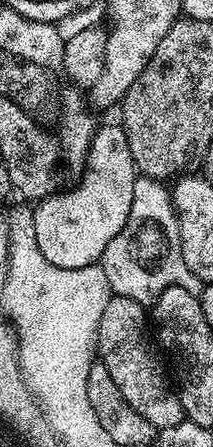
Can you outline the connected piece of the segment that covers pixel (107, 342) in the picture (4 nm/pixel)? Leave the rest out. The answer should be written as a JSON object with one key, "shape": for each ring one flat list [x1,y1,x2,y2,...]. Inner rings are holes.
{"shape":[[115,295,109,296,106,311,102,313,102,323,98,323,96,351,98,360,104,364,106,371,110,371,110,379,114,379,118,391,122,391,122,399,126,399,126,403,130,403,130,407,134,407,134,411,138,411,138,415,142,415,142,419,146,419,146,423,150,423,159,431,166,427,180,425,186,418,179,393,174,391,173,386,169,384,166,377,166,382,164,382,164,377,160,374,160,369,156,366,151,351,148,350,150,337,149,334,148,337,144,334,144,328,149,328,149,325,150,317,145,306,139,305,134,299,126,299]]}

